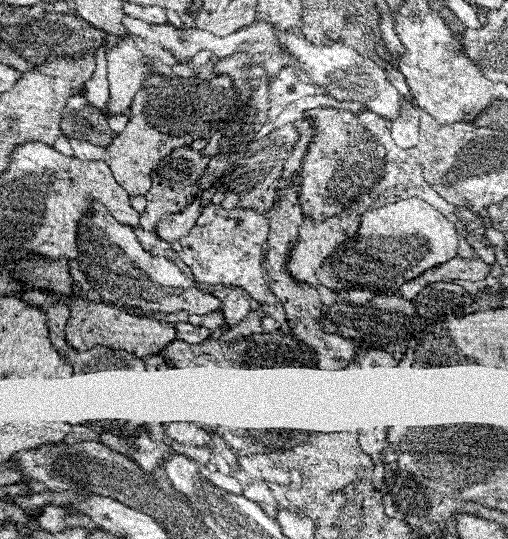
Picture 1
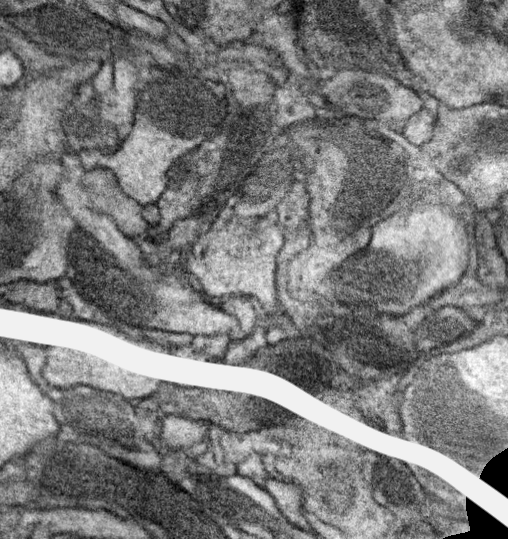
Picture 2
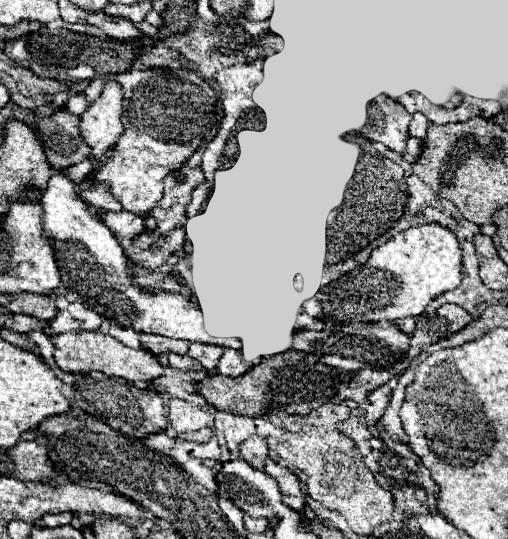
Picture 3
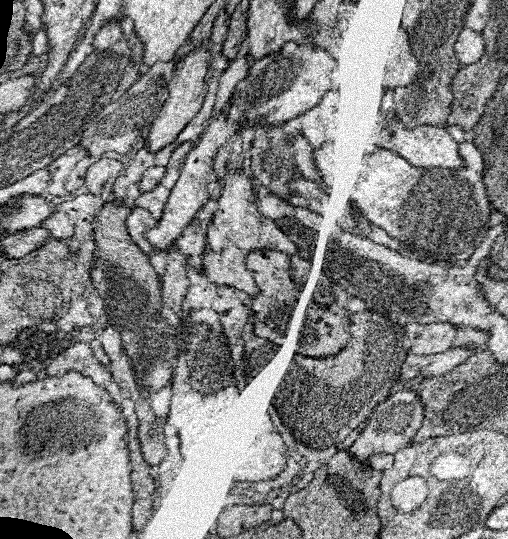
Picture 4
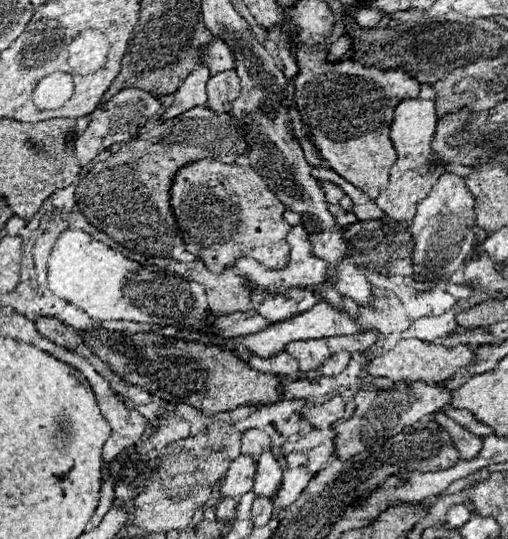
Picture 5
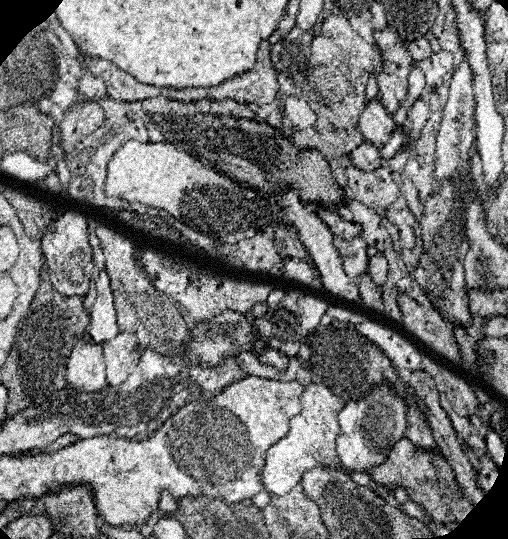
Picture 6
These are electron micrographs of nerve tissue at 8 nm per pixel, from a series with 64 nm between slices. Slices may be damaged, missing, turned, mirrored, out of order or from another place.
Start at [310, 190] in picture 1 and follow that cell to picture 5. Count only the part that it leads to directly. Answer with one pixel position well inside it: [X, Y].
[126, 196]

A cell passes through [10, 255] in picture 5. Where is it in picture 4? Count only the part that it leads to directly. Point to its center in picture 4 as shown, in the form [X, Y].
[232, 520]

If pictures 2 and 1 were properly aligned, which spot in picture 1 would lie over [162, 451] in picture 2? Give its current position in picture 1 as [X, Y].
[165, 453]

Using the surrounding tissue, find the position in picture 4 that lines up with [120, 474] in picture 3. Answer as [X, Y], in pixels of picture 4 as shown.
[65, 107]

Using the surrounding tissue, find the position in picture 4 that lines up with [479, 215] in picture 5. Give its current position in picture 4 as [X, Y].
[313, 35]

